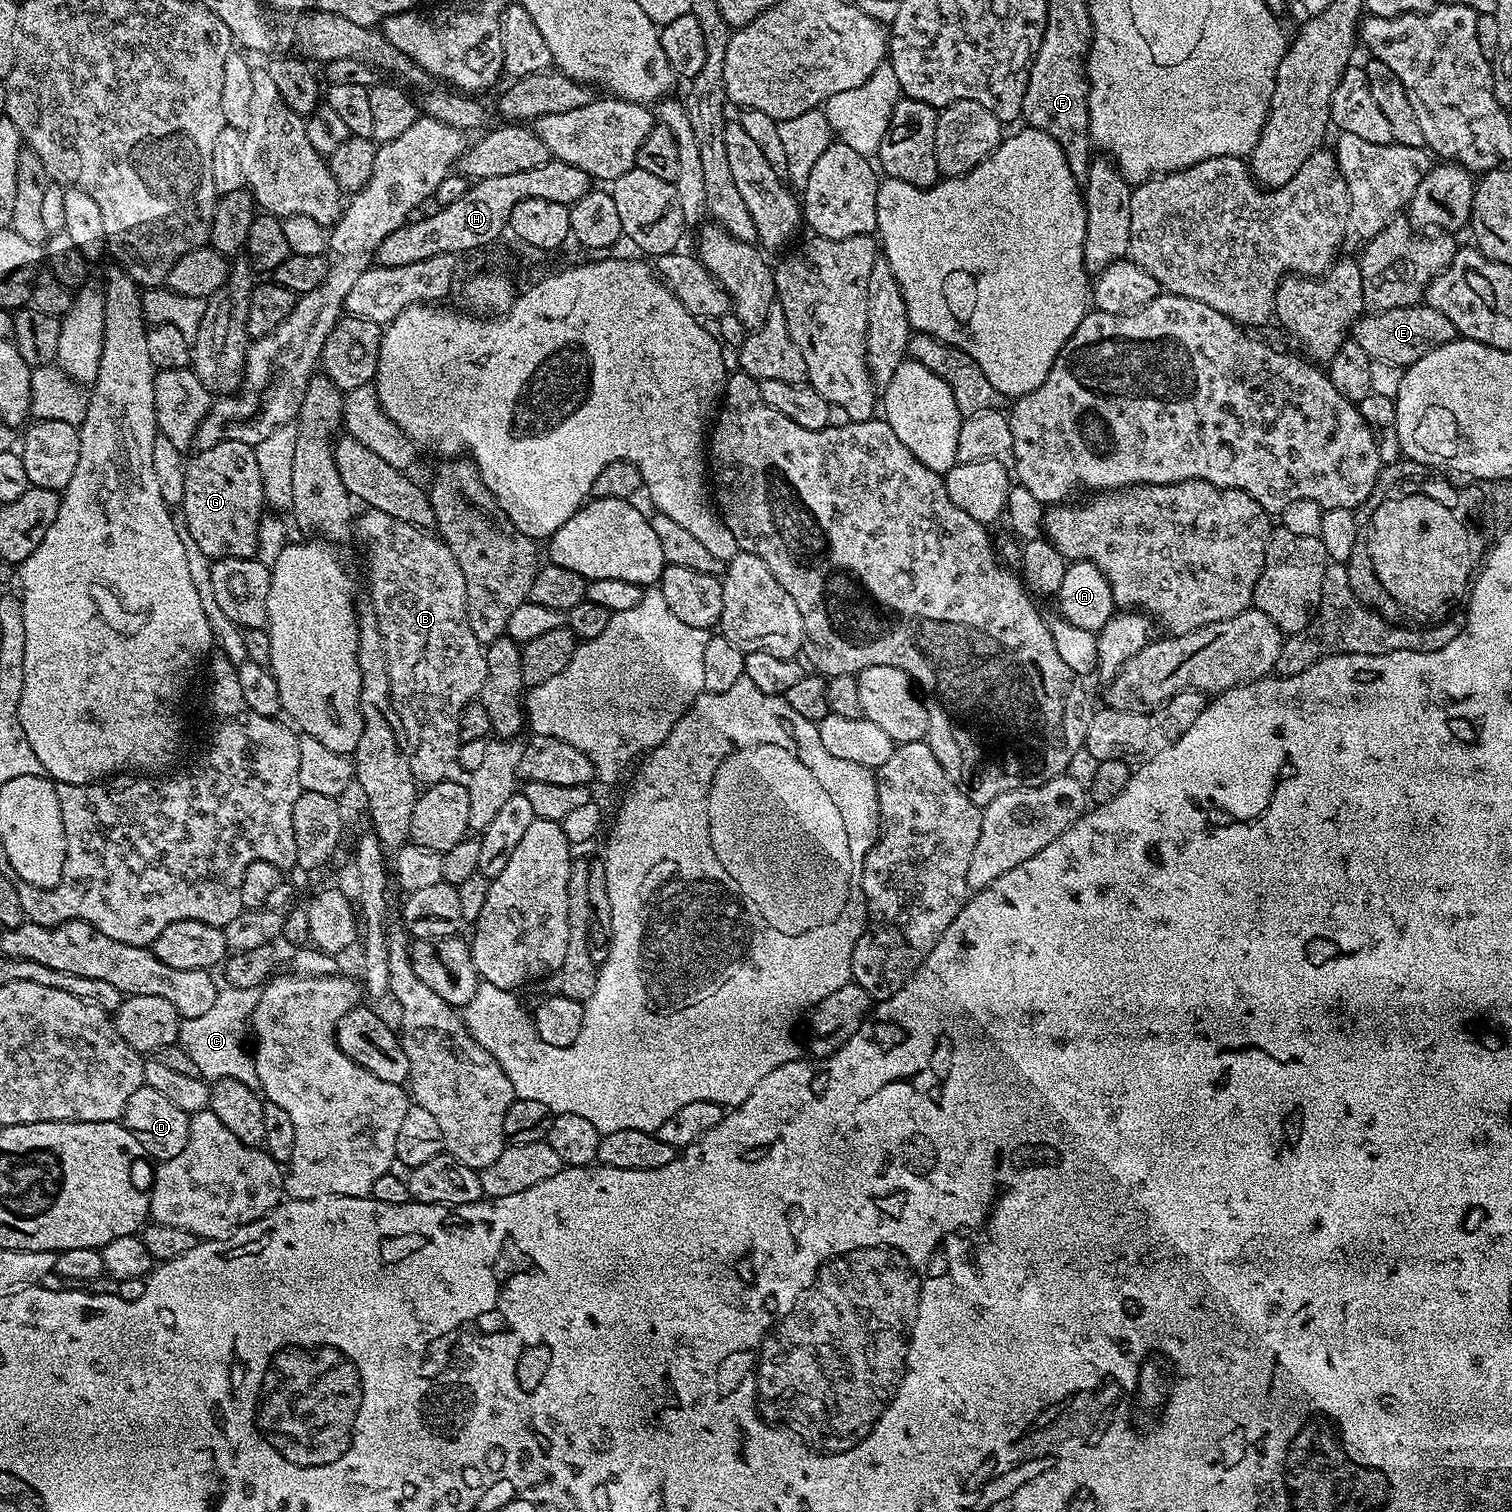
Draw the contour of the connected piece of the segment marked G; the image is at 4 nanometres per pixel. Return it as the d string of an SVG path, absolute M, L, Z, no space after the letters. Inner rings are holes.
M227 440L218 442L218 446L210 446L210 450L196 452L187 461L184 473L186 474L186 490L182 511L184 521L198 542L199 549L212 560L222 558L253 559L258 546L258 526L261 516L265 515L266 505L262 490L262 474L258 474L258 458L253 445Z

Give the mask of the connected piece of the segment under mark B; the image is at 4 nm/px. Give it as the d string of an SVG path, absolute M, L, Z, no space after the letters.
M368 508L358 516L358 532L364 535L364 544L368 547L368 588L372 591L370 603L372 609L376 611L378 618L378 630L384 639L386 646L386 662L388 663L388 677L390 678L390 694L392 695L392 705L400 719L400 732L402 733L402 743L408 754L410 770L414 778L421 785L427 786L439 780L449 779L450 770L453 771L456 764L456 752L459 750L461 742L458 734L458 722L462 710L471 700L479 697L482 690L482 682L486 682L486 658L484 657L485 645L474 638L474 630L470 630L470 618L466 614L466 578L462 578L462 570L458 567L458 562L454 554L444 545L439 535L431 531L414 526L410 522L402 522L399 518L390 518L390 514L382 514L382 510Z

